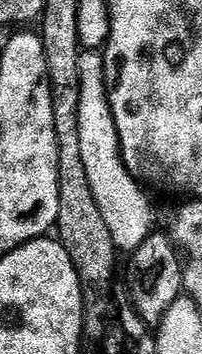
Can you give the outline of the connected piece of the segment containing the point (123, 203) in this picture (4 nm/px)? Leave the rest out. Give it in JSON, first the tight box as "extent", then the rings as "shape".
{"extent":[79,53,154,252],"shape":[[[82,53],[79,60],[81,73],[81,91],[79,92],[79,145],[83,151],[83,168],[87,168],[87,181],[91,184],[91,196],[95,196],[95,204],[99,204],[99,212],[107,224],[107,232],[111,232],[111,240],[115,240],[115,248],[119,252],[132,252],[147,240],[147,236],[154,233],[153,206],[144,194],[142,183],[131,176],[125,167],[119,144],[119,132],[115,128],[115,116],[111,112],[109,103],[109,89],[105,86],[105,59],[100,53]]]}

